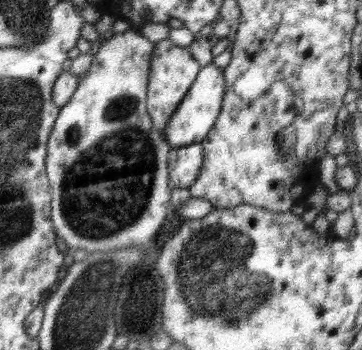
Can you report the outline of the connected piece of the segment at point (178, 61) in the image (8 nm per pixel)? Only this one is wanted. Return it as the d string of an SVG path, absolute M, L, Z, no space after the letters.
M168 38L159 41L152 52L150 76L147 83L146 109L152 118L152 125L164 134L169 117L174 114L181 99L197 78L200 64L193 58L188 47L174 45Z

